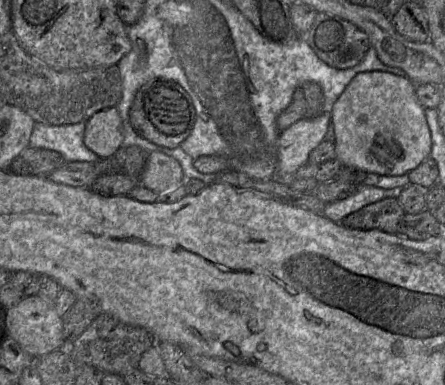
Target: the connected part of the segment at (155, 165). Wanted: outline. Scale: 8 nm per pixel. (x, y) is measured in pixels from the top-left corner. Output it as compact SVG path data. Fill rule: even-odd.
M163 152L148 154L140 175L140 184L155 193L167 193L182 185L184 172L180 163Z

